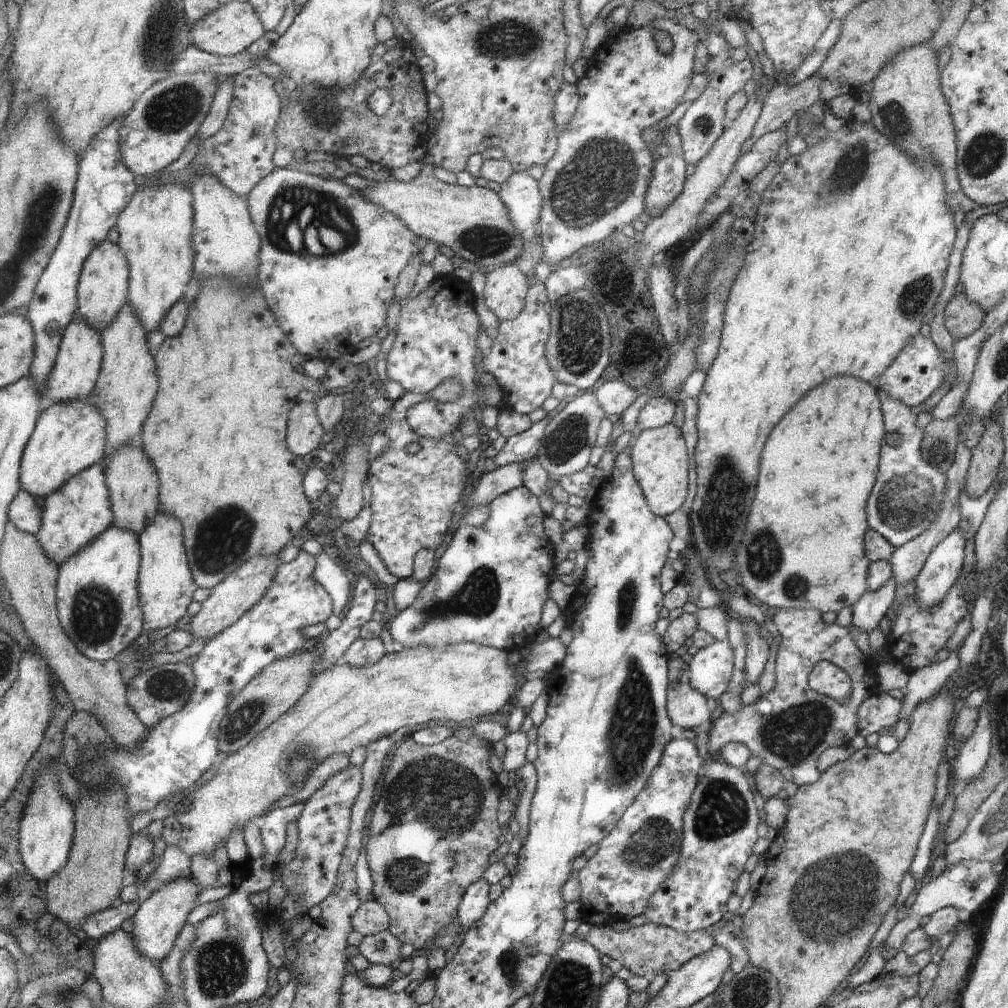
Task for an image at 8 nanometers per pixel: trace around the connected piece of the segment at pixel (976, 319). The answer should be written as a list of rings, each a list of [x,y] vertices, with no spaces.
[[[955,294],[945,308],[946,329],[952,340],[971,335],[983,321],[985,311],[976,303],[970,302],[964,294]]]

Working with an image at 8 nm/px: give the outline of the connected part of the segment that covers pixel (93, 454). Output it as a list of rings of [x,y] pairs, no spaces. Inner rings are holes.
[[[85,401],[55,403],[39,418],[35,433],[25,448],[21,485],[33,497],[47,498],[67,485],[77,474],[105,458],[106,421],[100,411]]]

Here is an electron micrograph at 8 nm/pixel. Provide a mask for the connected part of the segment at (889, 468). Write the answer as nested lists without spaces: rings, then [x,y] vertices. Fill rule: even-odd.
[[[877,387],[876,391],[880,399],[885,433],[897,432],[901,436],[901,441],[896,448],[881,442],[879,470],[875,476],[877,480],[871,488],[871,494],[869,494],[867,506],[865,506],[866,526],[877,532],[895,549],[916,538],[927,529],[937,513],[939,502],[942,500],[946,477],[945,473],[938,472],[921,459],[919,450],[922,428],[915,427],[916,416],[911,415],[910,408],[890,400]]]

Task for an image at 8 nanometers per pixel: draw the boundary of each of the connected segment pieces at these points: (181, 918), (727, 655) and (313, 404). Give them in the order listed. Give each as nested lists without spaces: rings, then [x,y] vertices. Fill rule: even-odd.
[[[195,878],[180,879],[161,888],[161,891],[155,892],[140,905],[133,919],[134,930],[131,934],[141,955],[155,962],[164,960],[172,952],[203,890],[204,888],[196,882]]]
[[[713,640],[701,648],[689,662],[689,686],[710,701],[718,702],[732,676],[734,652],[727,640]]]
[[[317,399],[297,402],[288,418],[288,448],[293,454],[305,458],[313,450],[325,446],[323,438],[328,434],[318,418]]]

